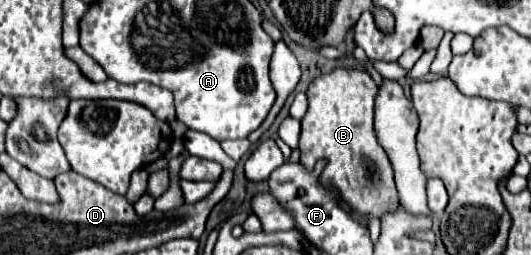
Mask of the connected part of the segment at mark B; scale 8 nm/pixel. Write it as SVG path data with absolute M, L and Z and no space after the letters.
M335 67L333 71L319 75L311 81L307 97L309 109L301 119L301 161L305 167L313 167L321 157L327 159L323 171L323 183L341 191L343 199L359 213L373 213L381 217L383 211L395 209L397 191L393 181L393 169L385 149L377 141L373 127L373 103L377 83L363 69Z

